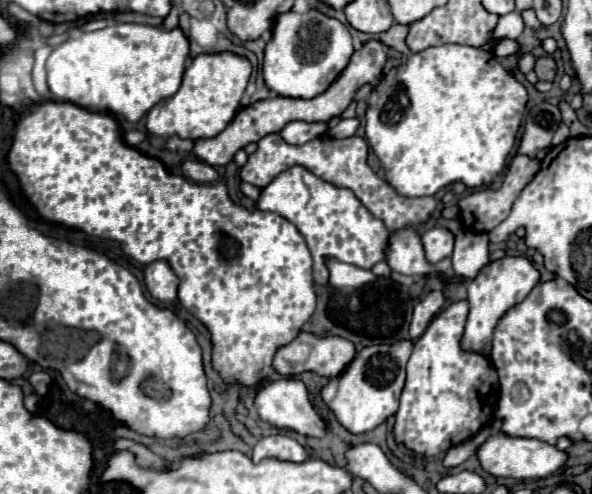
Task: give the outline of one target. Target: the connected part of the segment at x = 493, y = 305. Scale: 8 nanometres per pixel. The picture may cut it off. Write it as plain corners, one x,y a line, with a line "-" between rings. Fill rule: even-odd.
505,256
501,260
489,262
483,266
483,270
467,282
467,300
469,300
469,318
465,326
463,336
463,348
473,352
485,352
491,350
491,336
497,320
517,302
521,302
531,288
539,282
539,272
533,268
533,264
523,256

